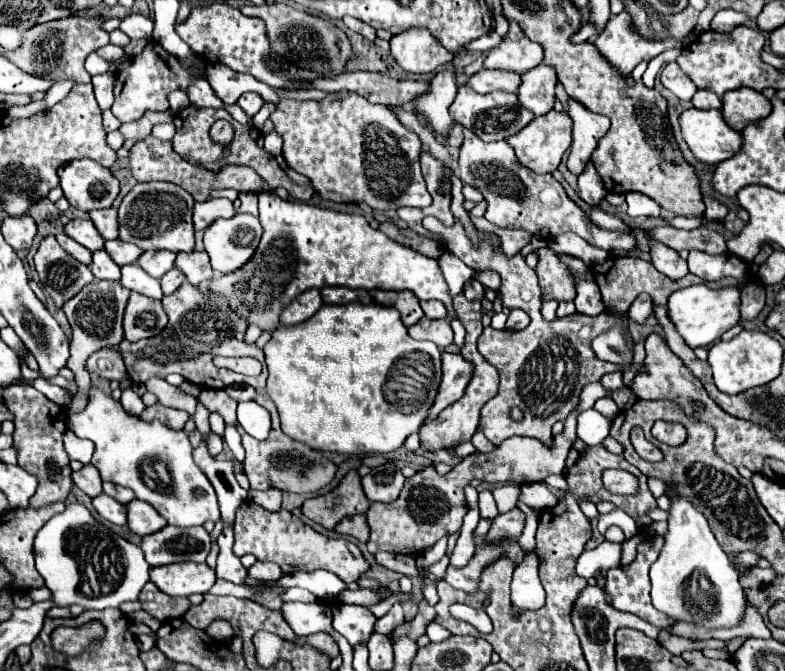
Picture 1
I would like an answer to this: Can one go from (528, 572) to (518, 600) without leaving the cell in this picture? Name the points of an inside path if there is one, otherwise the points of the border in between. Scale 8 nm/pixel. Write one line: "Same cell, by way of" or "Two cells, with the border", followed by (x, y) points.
Same cell, by way of (529, 589)

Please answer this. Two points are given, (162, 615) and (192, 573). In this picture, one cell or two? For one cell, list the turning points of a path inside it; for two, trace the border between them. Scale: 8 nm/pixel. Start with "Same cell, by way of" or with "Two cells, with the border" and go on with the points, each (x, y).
Two cells, with the border (150, 581), (152, 581), (164, 594), (167, 594), (168, 596), (188, 597)

